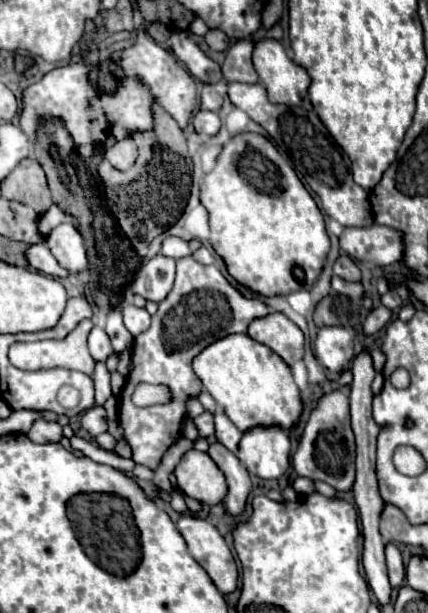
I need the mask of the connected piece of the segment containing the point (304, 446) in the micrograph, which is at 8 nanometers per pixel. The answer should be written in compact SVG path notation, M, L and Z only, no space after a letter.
M341 391L323 395L317 409L309 415L293 455L293 469L297 475L325 481L337 491L351 489L355 479L355 439L349 423L349 399Z

